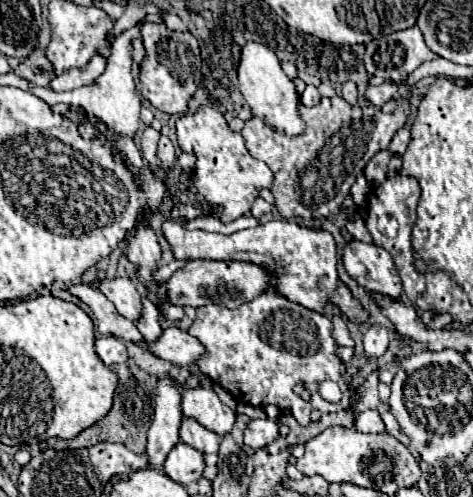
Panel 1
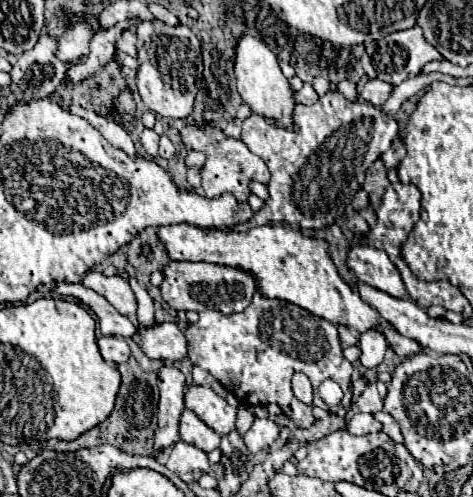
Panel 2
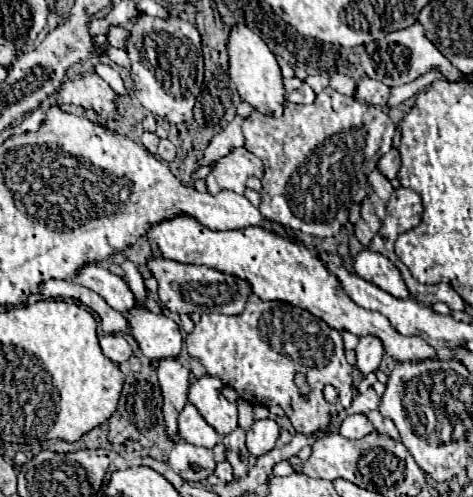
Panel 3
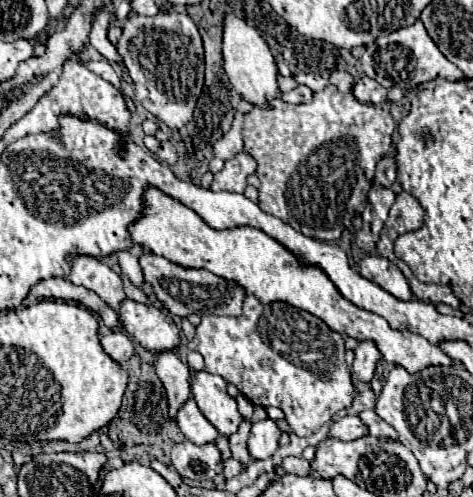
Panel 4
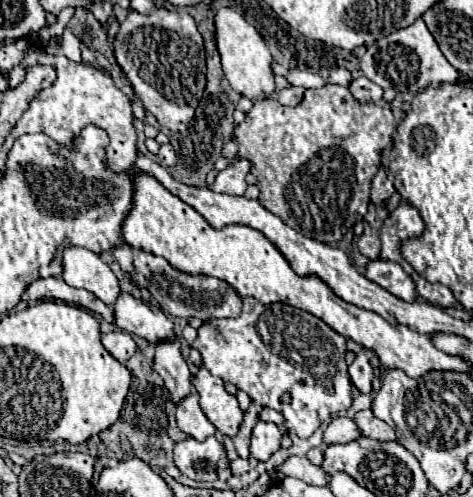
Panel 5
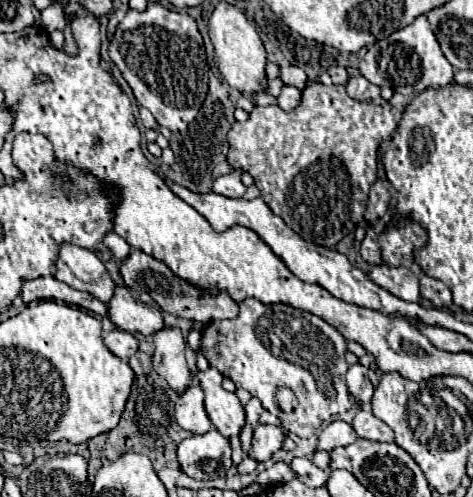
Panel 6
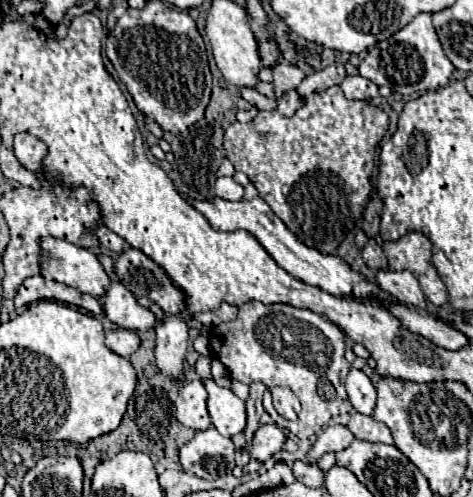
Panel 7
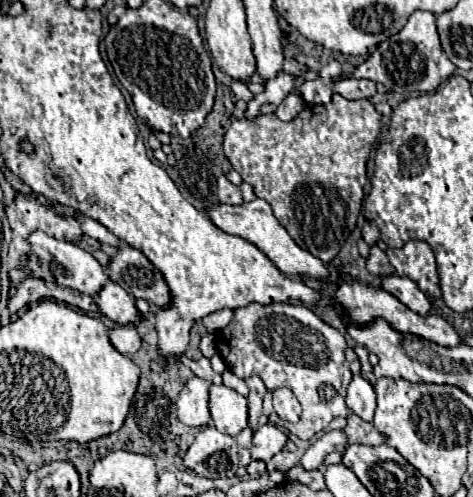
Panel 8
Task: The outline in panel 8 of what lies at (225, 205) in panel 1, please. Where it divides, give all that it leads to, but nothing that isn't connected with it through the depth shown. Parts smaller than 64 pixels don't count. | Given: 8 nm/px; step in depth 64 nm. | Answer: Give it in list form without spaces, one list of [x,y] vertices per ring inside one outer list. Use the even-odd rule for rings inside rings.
[[[226,176],[218,178],[218,200],[224,204],[242,204],[242,192]]]

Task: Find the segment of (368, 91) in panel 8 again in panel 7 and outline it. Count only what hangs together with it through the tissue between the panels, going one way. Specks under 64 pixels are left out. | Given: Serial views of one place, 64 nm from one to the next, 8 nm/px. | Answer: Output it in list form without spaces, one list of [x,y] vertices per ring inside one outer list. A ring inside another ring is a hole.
[[[346,76],[340,86],[350,100],[372,100],[378,96],[378,86],[362,76]]]

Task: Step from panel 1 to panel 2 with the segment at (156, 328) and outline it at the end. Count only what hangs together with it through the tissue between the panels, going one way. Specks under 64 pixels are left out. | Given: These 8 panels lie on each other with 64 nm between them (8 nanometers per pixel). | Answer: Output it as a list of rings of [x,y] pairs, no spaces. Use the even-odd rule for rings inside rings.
[[[130,278],[130,286],[136,294],[136,300],[138,300],[138,326],[140,324],[154,324],[154,302],[152,298],[148,296],[148,292],[134,280]]]

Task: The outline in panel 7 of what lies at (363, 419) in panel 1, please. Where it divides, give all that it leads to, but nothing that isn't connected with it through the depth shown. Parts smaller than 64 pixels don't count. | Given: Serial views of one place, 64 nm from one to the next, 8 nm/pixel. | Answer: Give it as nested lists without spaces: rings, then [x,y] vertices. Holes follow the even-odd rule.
[[[344,424],[328,426],[328,428],[324,428],[324,430],[320,432],[316,444],[312,446],[312,450],[310,450],[308,456],[306,456],[306,462],[312,462],[312,464],[314,464],[322,454],[344,450],[344,448],[348,448],[352,442],[354,442],[354,436],[352,436],[352,432],[350,432]]]

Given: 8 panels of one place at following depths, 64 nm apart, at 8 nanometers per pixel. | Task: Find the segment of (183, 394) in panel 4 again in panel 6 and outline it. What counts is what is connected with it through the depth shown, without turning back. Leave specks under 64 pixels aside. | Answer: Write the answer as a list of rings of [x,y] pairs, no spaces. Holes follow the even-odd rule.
[[[162,328],[154,334],[154,370],[164,376],[168,386],[182,394],[190,386],[190,370],[186,366],[182,332],[178,328]]]

